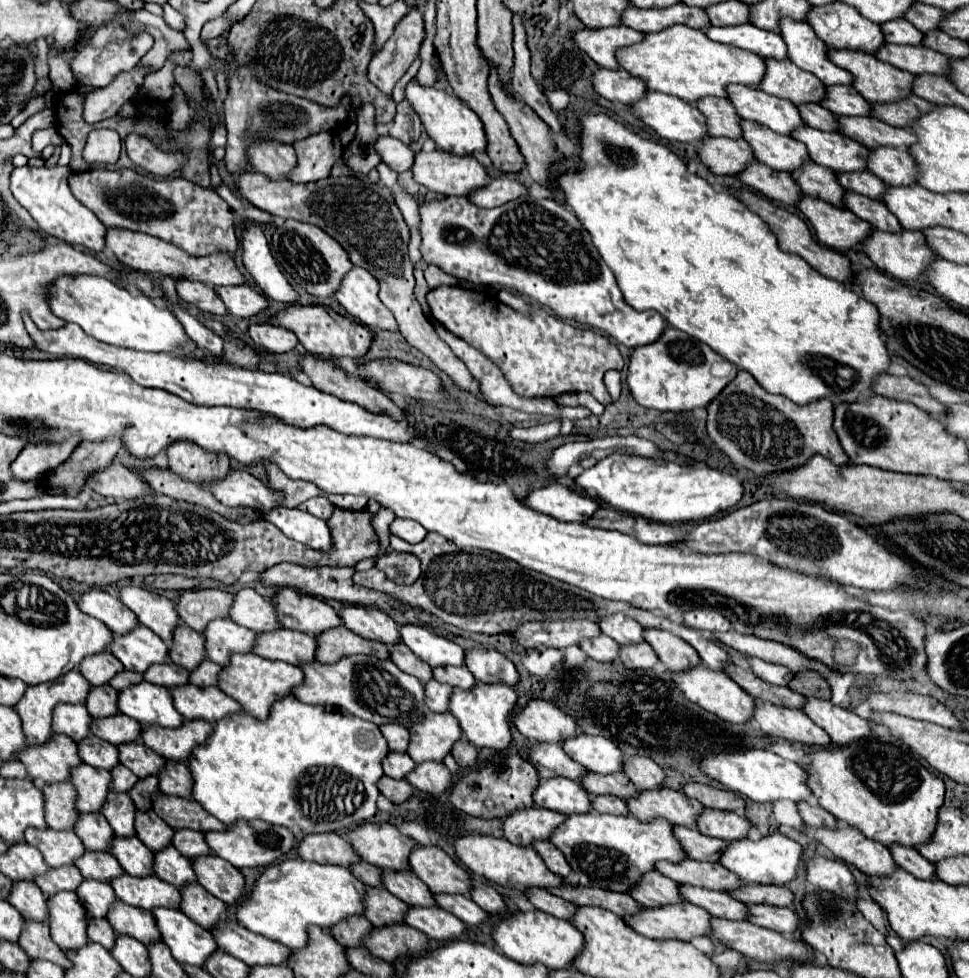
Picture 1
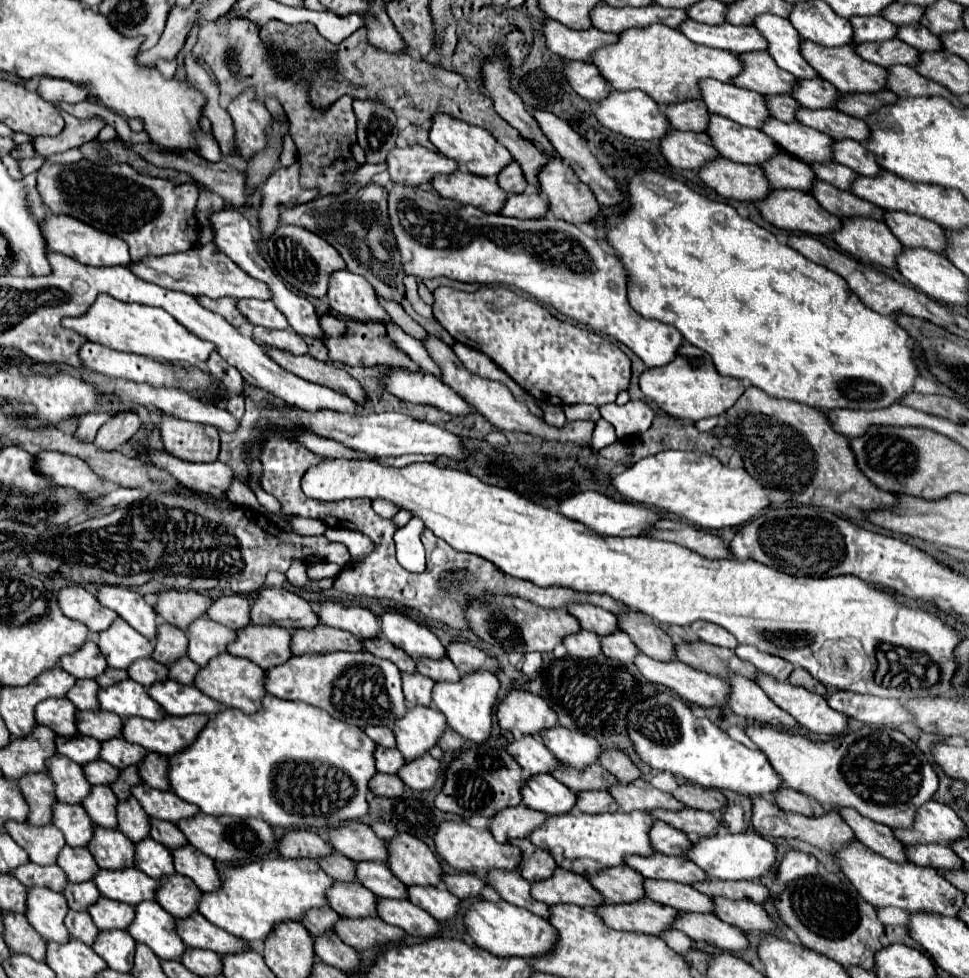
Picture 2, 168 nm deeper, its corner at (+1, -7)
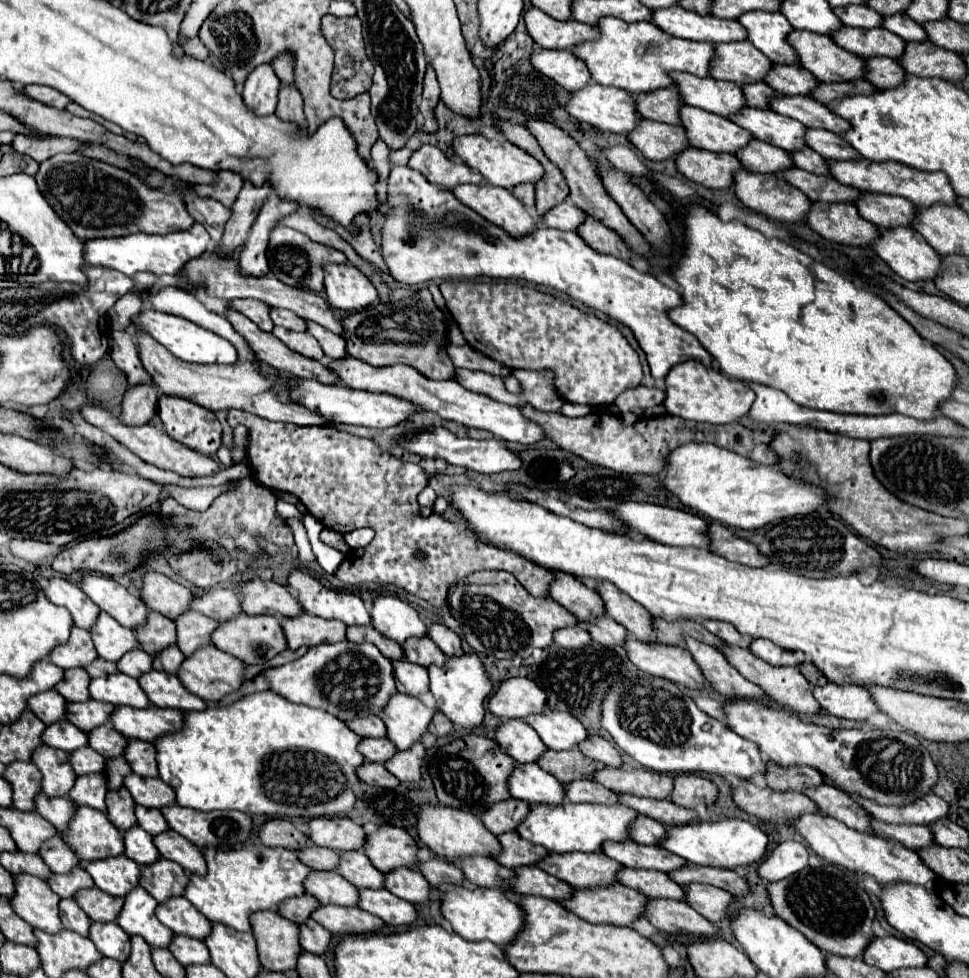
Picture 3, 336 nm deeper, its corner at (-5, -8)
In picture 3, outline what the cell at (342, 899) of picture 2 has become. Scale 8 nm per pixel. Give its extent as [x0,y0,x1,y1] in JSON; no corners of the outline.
[306,872,358,906]

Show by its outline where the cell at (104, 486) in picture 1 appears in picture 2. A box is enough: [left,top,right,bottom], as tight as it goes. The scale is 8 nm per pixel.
[36,451,104,495]

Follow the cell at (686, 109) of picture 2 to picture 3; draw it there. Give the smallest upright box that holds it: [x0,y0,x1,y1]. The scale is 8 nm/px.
[636,88,684,124]

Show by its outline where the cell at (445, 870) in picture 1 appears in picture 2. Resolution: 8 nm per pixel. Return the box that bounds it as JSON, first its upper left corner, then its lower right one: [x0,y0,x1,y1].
[386,833,442,887]

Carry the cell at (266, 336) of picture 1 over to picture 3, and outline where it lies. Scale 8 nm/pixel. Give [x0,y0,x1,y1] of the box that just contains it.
[272,326,324,360]

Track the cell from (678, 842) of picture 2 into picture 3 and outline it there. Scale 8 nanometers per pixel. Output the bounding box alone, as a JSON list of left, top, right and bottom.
[634,816,668,846]

